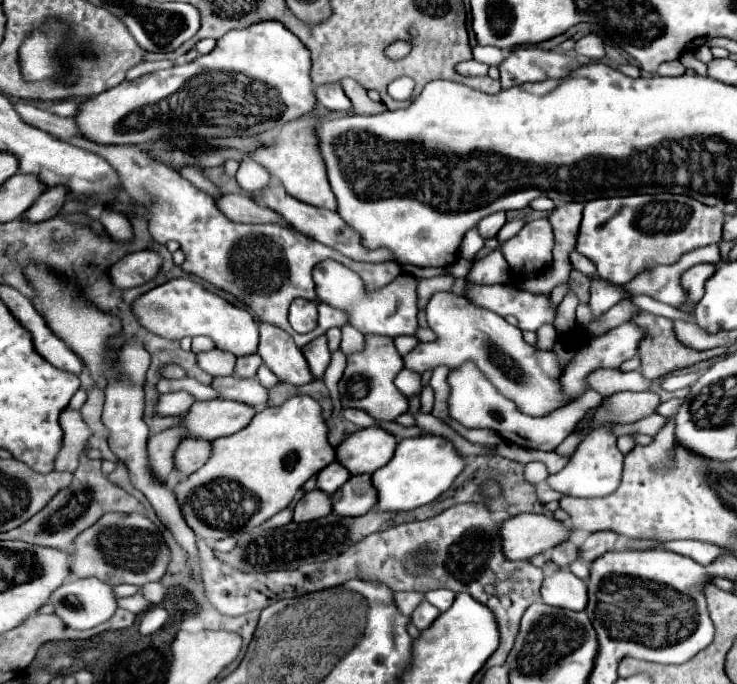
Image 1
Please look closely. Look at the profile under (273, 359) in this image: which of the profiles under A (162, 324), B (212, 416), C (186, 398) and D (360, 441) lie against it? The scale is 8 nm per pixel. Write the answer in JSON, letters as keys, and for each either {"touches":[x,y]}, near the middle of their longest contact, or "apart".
{"A":{"touches":[259,336]},"B":"apart","C":"apart","D":"apart"}

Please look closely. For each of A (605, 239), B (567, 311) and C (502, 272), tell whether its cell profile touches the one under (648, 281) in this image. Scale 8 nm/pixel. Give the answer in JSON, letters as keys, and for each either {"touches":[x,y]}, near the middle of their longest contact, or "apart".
{"A":{"touches":[668,264]},"B":"apart","C":"apart"}

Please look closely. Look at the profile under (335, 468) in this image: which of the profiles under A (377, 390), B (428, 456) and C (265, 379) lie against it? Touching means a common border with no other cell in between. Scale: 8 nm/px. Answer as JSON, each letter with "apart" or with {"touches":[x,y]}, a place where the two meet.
{"A":"apart","B":"apart","C":"apart"}

